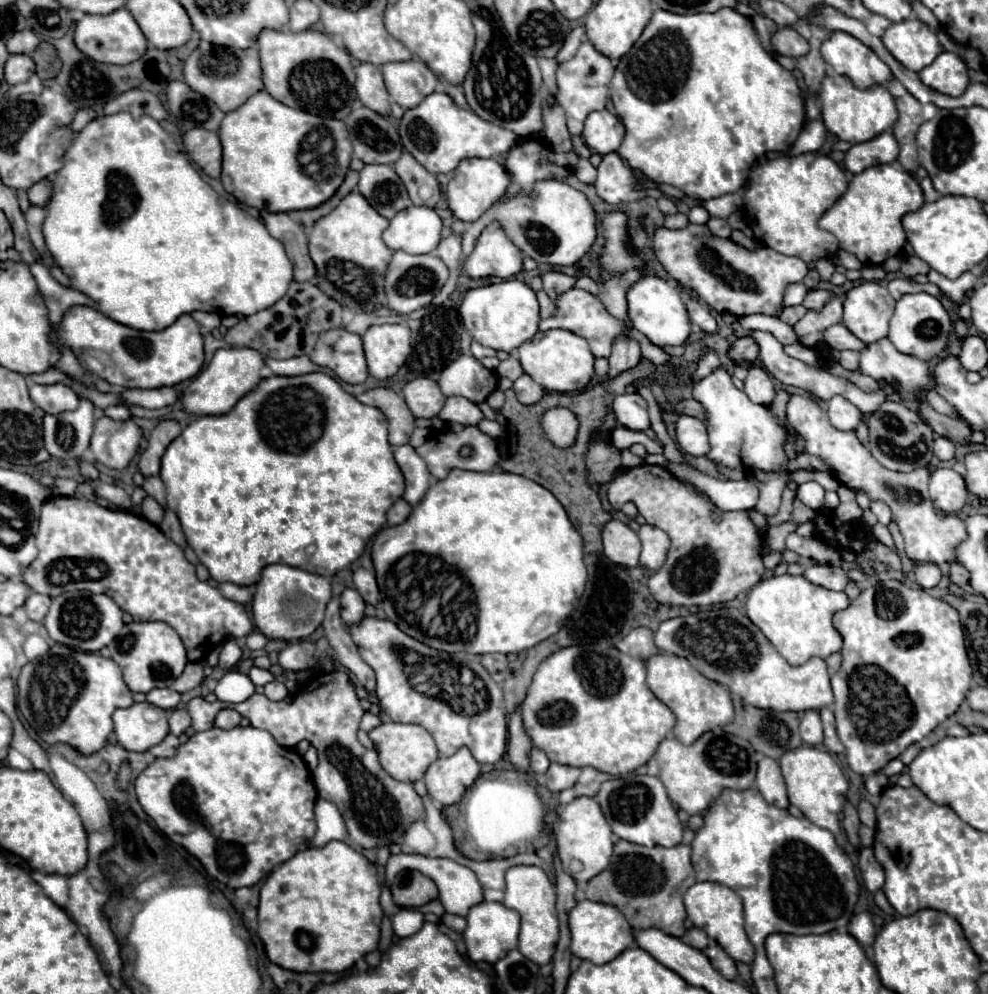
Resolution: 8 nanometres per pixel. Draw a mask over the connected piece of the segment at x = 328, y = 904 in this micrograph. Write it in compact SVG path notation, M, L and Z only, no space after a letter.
M329 841L325 847L309 845L301 853L293 855L293 859L281 863L281 867L273 869L261 887L259 901L259 937L265 943L267 957L285 969L291 971L329 971L341 973L351 969L359 959L363 959L369 951L379 945L379 925L383 917L383 909L379 905L381 883L377 879L375 865L349 847L343 841Z

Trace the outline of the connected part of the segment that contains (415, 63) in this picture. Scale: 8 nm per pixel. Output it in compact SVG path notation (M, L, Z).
M419 59L385 63L383 67L385 87L389 87L391 101L403 109L413 109L425 95L433 93L439 85L437 75Z

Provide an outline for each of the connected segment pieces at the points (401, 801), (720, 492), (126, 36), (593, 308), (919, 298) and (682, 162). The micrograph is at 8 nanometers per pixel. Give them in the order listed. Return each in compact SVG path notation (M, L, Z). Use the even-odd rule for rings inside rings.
M345 671L331 673L325 683L315 687L313 691L299 693L293 701L269 701L265 695L251 695L243 703L223 703L213 701L207 703L203 697L195 697L187 703L187 711L191 715L191 725L195 731L207 731L213 727L215 715L231 707L239 711L243 717L251 721L257 729L267 729L277 743L283 747L295 747L301 739L307 739L319 753L319 765L313 771L313 781L321 799L335 803L345 819L351 839L357 839L357 845L363 849L373 849L381 845L397 843L403 831L413 823L423 819L423 801L415 793L413 783L395 781L377 759L375 749L365 749L357 741L359 721L363 717L363 709L359 705L359 697L355 689L349 685L349 675Z
M681 463L675 465L675 477L683 479L687 483L693 483L697 489L705 491L711 501L725 511L739 511L739 509L753 509L758 500L758 487L747 479L739 481L719 481L713 479L695 467Z
M121 7L109 15L83 15L83 19L75 23L75 45L91 59L97 59L101 63L125 65L143 57L147 49L147 39L145 35L141 35L141 29L137 27L133 15L129 15L129 11Z
M571 287L569 291L563 291L561 295L557 295L557 299L553 301L553 305L555 305L555 313L551 317L547 317L547 319L541 319L539 321L539 329L547 331L547 329L557 329L559 327L559 329L571 331L571 333L587 339L589 349L591 349L591 353L595 357L609 357L613 339L619 333L625 331L625 325L619 319L611 317L607 313L607 309L603 307L603 303L597 297L593 297L591 293L587 293L585 289Z
M913 293L913 295L903 295L897 305L895 313L891 317L889 325L889 341L895 345L897 351L915 355L923 361L935 357L939 351L945 349L949 331L951 331L951 317L941 305L941 301L929 293Z
M657 9L653 13L651 21L647 23L647 27L643 29L641 37L637 39L637 43L631 47L631 51L627 55L621 57L621 61L617 65L615 79L611 83L611 93L617 95L613 99L615 101L615 111L617 111L619 119L625 125L625 139L623 139L621 147L617 149L617 153L631 165L631 169L641 171L643 175L647 175L655 183L673 185L673 187L681 189L685 195L689 195L691 199L697 199L697 201L705 201L705 199L711 199L711 197L719 197L719 195L725 195L725 193L739 191L747 181L747 169L753 165L753 161L757 157L765 155L765 153L785 153L785 151L789 151L791 145L795 143L803 123L805 123L803 97L801 97L801 89L799 89L795 77L791 75L791 71L783 69L763 49L751 19L737 13L735 9L721 9L721 11L715 11L715 13L693 13L693 15L677 15L677 13L671 13L671 11Z

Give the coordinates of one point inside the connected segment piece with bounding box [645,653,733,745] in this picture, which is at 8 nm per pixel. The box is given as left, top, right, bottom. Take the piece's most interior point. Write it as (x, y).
(699, 705)

